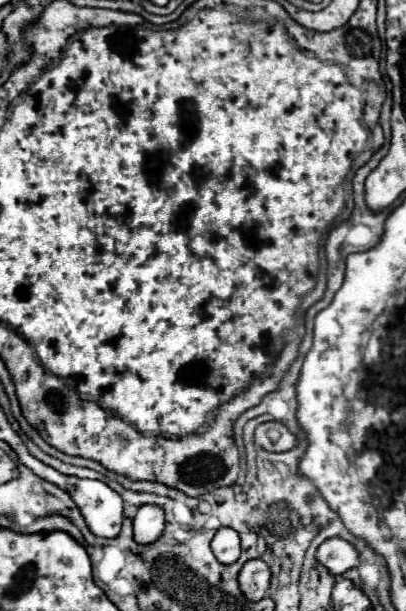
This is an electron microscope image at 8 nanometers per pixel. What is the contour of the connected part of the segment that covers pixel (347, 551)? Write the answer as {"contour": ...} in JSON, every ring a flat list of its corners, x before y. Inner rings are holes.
{"contour":[[331,537,319,545,317,561,325,565,331,575,343,575,347,569,359,565,359,553,349,541,341,537]]}

